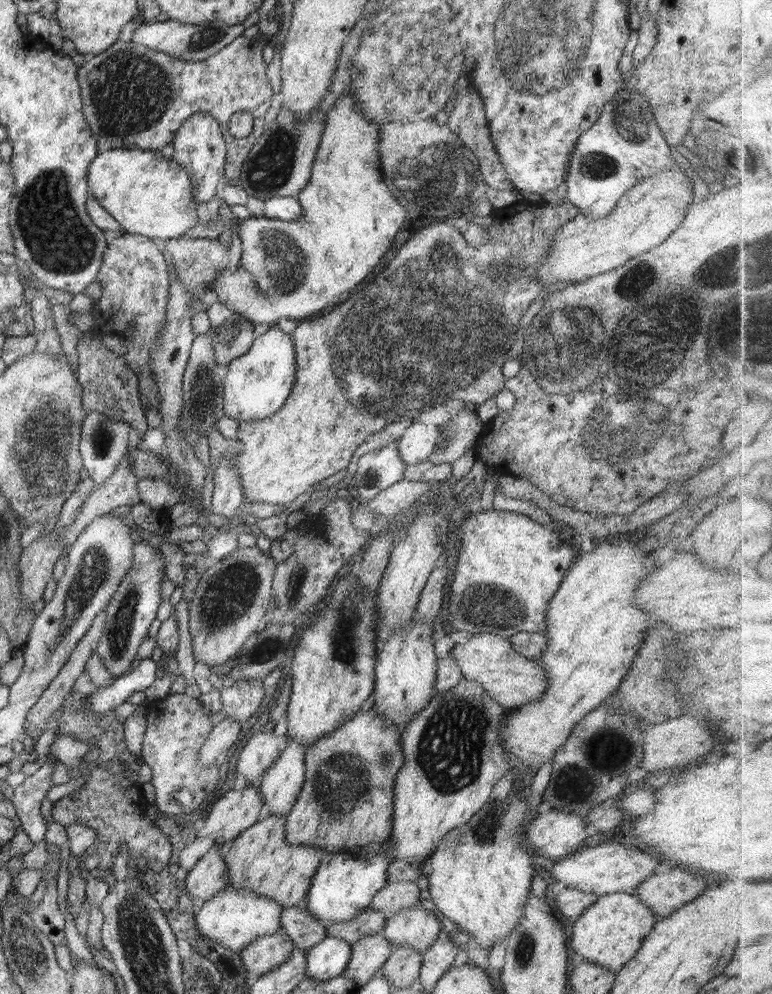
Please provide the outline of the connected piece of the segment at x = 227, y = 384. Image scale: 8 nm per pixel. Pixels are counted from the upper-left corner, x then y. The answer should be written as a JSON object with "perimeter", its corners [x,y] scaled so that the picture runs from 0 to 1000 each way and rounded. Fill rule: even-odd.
{"perimeter":[[[355,326],[352,331],[329,341],[317,357],[294,367],[294,378],[289,382],[289,416],[310,425],[348,420],[370,406],[382,386],[383,355],[378,337],[369,336]]]}

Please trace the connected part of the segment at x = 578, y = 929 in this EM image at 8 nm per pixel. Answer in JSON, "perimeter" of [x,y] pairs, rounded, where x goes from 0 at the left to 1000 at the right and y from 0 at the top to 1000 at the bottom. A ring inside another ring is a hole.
{"perimeter":[[[793,898],[775,902],[751,922],[742,928],[738,950],[744,958],[754,960],[755,966],[777,971],[801,980],[803,975],[824,960],[832,952],[832,947],[845,936],[852,926],[845,914],[839,914],[832,904],[824,899]]]}

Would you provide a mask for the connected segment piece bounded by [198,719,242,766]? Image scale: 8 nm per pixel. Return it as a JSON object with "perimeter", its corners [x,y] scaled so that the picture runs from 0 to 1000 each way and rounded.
{"perimeter":[[[289,723],[276,731],[272,739],[267,741],[264,749],[256,759],[256,769],[259,771],[272,771],[277,767],[286,767],[294,755],[308,744],[308,739],[313,733],[313,728],[302,723]]]}

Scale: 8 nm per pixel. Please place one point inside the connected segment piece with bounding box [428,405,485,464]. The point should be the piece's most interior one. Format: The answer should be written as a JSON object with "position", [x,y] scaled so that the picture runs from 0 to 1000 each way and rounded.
{"position":[596,436]}

